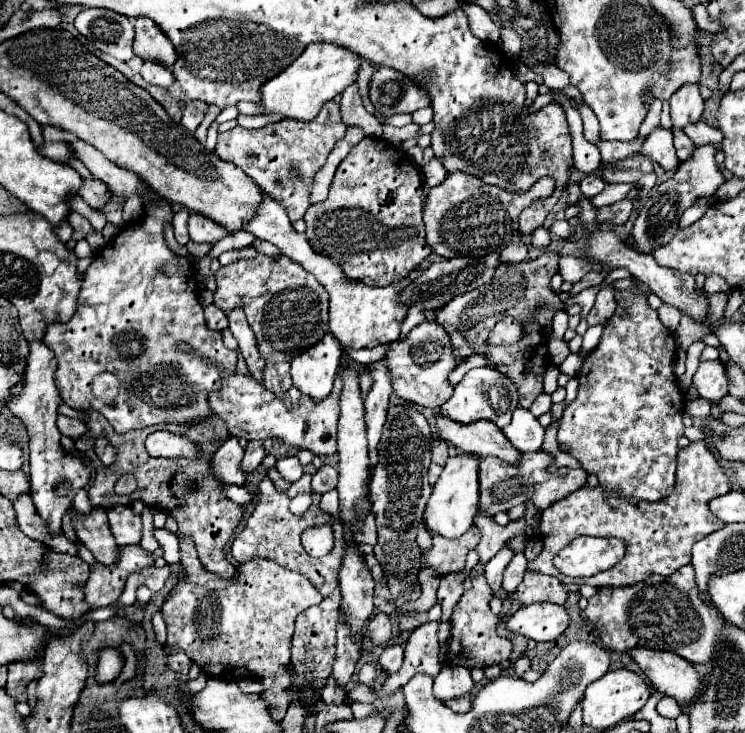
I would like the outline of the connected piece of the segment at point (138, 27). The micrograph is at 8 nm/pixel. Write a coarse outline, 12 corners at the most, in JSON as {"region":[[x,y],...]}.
{"region":[[148,17],[134,23],[134,53],[172,67],[176,51]]}

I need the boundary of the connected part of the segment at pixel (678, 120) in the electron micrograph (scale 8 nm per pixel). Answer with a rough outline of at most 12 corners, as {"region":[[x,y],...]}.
{"region":[[686,83],[670,97],[674,127],[698,121],[704,99],[698,83]]}

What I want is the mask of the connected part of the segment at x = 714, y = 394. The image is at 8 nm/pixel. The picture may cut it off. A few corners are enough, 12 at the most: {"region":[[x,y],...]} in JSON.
{"region":[[722,361],[700,363],[692,377],[700,397],[718,403],[728,395]]}

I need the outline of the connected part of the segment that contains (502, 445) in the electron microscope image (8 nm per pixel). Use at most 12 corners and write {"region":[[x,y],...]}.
{"region":[[436,415],[440,437],[462,453],[518,465],[520,453],[494,423],[462,425]]}

